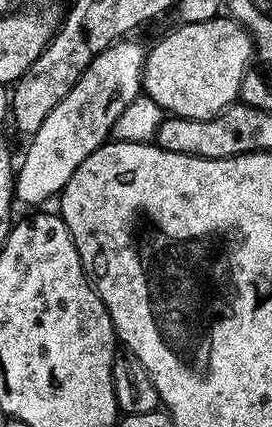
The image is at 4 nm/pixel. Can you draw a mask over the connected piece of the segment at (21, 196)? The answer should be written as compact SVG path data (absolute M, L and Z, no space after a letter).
M122 38L116 44L110 44L107 50L103 50L83 70L83 74L71 86L71 90L43 118L43 126L34 132L28 141L29 149L25 152L25 157L20 157L19 167L16 169L16 199L25 204L41 204L44 200L56 197L69 184L69 179L79 170L79 166L93 151L101 147L110 139L115 122L127 106L135 97L142 95L143 92L143 73L145 71L145 58L147 55L146 45L136 44L133 38Z

